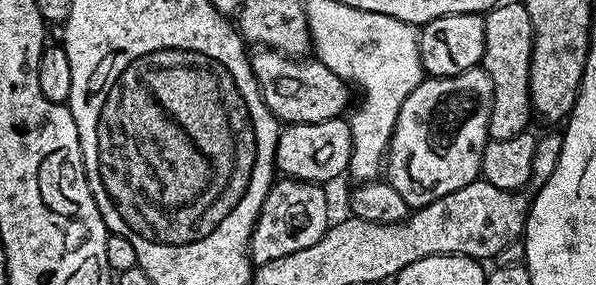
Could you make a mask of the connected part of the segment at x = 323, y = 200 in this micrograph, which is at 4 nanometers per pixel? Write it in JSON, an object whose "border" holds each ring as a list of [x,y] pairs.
{"border":[[[282,177],[274,181],[267,192],[267,200],[263,200],[263,208],[253,226],[253,234],[249,238],[249,257],[260,264],[267,260],[279,260],[279,256],[291,256],[291,252],[299,252],[303,248],[311,248],[315,240],[319,240],[331,225],[329,218],[329,198],[325,195],[326,187],[315,182],[304,182],[298,178]]]}

